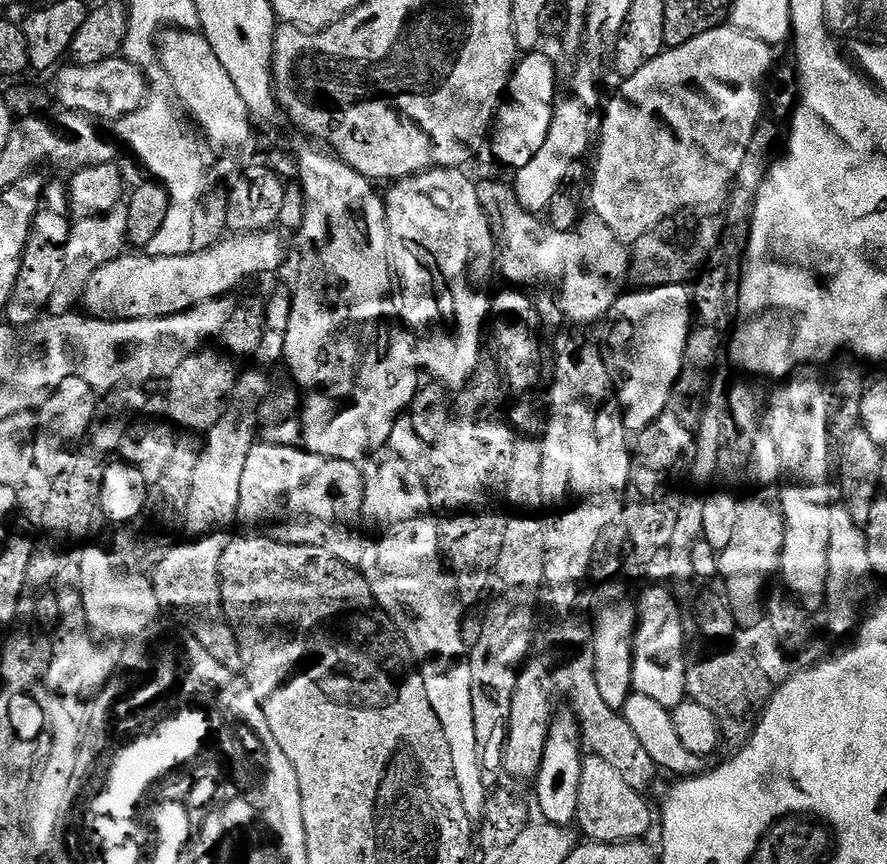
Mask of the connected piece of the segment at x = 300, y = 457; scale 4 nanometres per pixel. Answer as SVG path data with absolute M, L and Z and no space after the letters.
M257 442L250 450L250 458L246 458L246 470L242 473L242 494L240 495L240 515L239 523L243 524L260 524L259 531L268 536L271 540L279 540L281 544L301 544L302 546L322 546L334 554L342 562L349 564L351 568L359 568L362 562L362 553L366 551L364 541L365 533L362 531L362 521L364 518L364 478L365 473L360 472L361 465L351 460L331 460L325 456L319 456L309 452L300 446L274 446Z

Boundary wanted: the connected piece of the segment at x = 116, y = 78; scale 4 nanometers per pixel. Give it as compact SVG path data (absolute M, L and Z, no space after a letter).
M119 55L96 65L80 65L72 62L68 66L69 68L61 67L55 73L57 76L54 100L55 103L57 100L61 104L61 109L85 112L102 122L105 122L104 120L118 122L124 116L129 116L134 110L141 108L150 95L150 81L145 69L139 68L133 60L125 60Z

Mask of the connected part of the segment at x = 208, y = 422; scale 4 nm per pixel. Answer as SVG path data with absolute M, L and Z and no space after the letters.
M205 346L200 348L199 351L190 354L190 356L174 370L172 376L166 380L166 385L168 385L166 416L181 433L200 432L199 434L207 434L214 426L214 422L218 422L218 418L222 418L222 414L228 409L228 401L232 399L232 395L236 389L236 377L238 375L238 367L236 368L237 361L233 359L227 351L219 348L219 352L218 349L212 347L213 346Z

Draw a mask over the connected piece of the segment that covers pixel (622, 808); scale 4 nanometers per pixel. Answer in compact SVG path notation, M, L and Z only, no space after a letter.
M591 754L582 759L582 778L578 782L578 810L576 820L579 831L585 832L589 841L598 844L627 844L644 838L654 828L654 808L647 804L645 793L629 786L602 758Z

